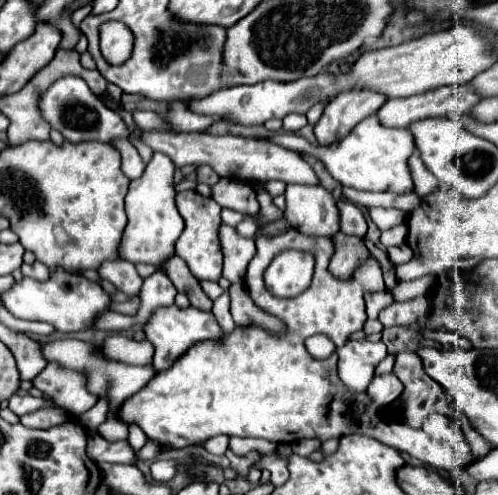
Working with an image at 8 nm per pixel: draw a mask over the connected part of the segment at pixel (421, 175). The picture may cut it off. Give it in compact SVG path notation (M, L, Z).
M418 154L410 158L410 170L412 170L414 184L416 184L416 194L426 196L428 192L434 192L440 186L440 180L436 180L436 176L432 176L428 168L424 168L424 162L420 160Z

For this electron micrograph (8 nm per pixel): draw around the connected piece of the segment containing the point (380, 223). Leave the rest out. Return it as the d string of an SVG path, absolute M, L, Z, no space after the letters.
M368 208L370 210L370 216L374 220L374 224L384 230L384 228L390 228L390 226L396 226L396 224L404 224L408 220L408 212L404 210L398 210L398 208Z

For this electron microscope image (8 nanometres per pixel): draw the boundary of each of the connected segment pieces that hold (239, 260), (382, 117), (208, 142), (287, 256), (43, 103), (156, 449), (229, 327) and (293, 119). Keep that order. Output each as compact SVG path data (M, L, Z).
M222 224L220 226L220 246L222 246L222 254L224 254L224 270L222 276L228 278L230 282L242 282L246 268L252 260L252 256L256 254L256 246L252 238L242 238L240 234L236 234L236 230L232 230L230 226Z
M442 86L426 94L416 94L408 98L386 100L378 110L380 124L388 128L408 128L416 120L446 116L448 114L468 114L468 110L480 100L480 96L468 86Z
M140 132L140 140L150 146L154 152L162 152L174 160L176 166L188 164L210 164L214 172L222 178L242 176L244 180L280 180L284 184L320 184L312 166L292 150L280 148L276 144L256 140L256 138L242 138L242 136L212 136L208 132L194 132L194 134L168 134L168 132Z
M284 250L264 272L266 288L278 298L294 298L308 288L314 272L314 256L300 250Z
M64 76L56 84L52 84L44 96L40 98L40 110L44 120L50 122L52 128L60 130L62 136L70 142L112 142L114 138L128 140L132 136L132 130L126 126L122 116L106 108L86 86L86 82L78 76Z
M148 440L146 442L146 446L140 450L140 452L136 452L136 458L142 458L142 460L156 460L156 456L162 452L162 448L154 442L154 440Z
M224 292L220 298L214 300L212 314L214 314L216 320L222 324L225 333L230 333L236 328L236 324L230 313L230 296L228 296L228 292Z
M288 114L284 118L284 130L288 130L288 132L296 132L304 126L306 126L306 116L302 116L302 114Z

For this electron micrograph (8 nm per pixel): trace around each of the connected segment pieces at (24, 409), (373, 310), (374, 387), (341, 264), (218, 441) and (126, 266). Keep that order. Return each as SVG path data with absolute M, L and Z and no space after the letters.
M12 396L10 398L10 410L14 412L14 414L18 414L18 416L22 416L22 414L30 414L30 412L36 412L36 410L40 410L40 408L50 408L50 406L54 406L54 402L52 400L48 400L48 398L34 398L34 396Z
M388 290L374 292L374 294L364 294L364 302L366 302L366 314L368 314L368 318L376 318L382 308L386 308L386 306L392 304L392 296L390 296Z
M390 372L384 376L378 376L370 382L366 394L370 396L372 402L376 404L386 404L386 402L394 402L398 394L402 394L402 382Z
M336 234L336 254L332 256L329 263L329 270L336 277L347 277L354 273L358 262L366 256L370 256L368 248L362 240L346 234Z
M220 434L220 436L214 436L212 440L206 440L206 442L204 442L204 448L206 448L210 454L224 454L224 452L228 450L228 440L230 440L230 436Z
M114 260L114 262L104 262L98 270L98 274L104 280L110 280L114 286L118 286L124 294L136 296L140 294L144 278L136 272L134 264L128 260Z

